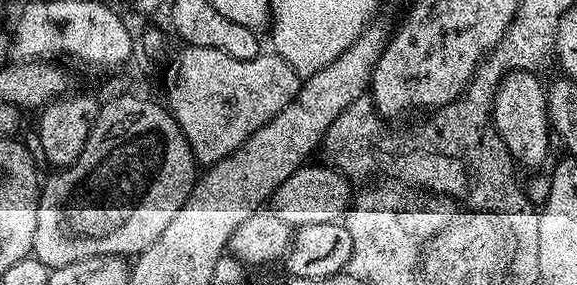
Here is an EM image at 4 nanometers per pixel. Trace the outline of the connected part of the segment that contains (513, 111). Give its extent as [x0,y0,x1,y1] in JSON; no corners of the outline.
[492,71,550,165]

